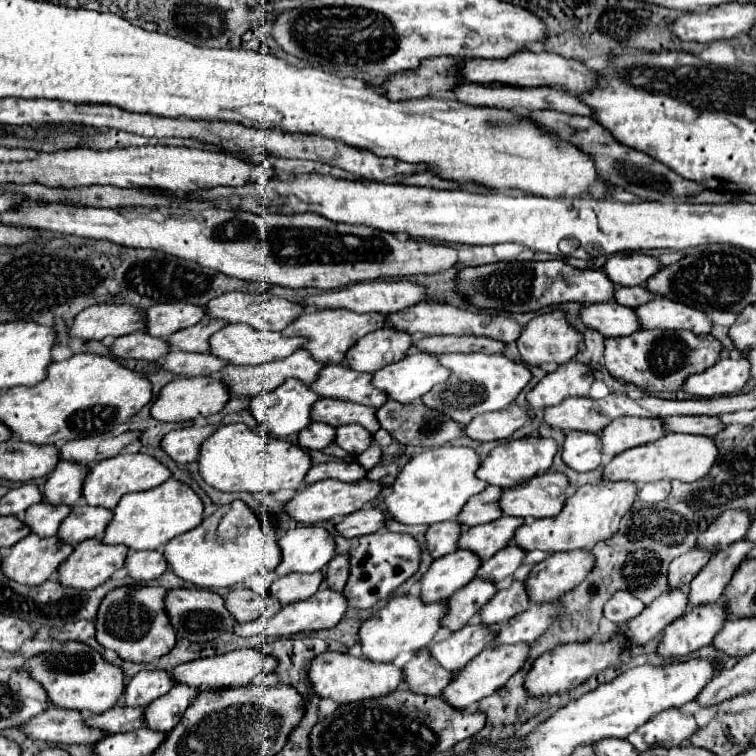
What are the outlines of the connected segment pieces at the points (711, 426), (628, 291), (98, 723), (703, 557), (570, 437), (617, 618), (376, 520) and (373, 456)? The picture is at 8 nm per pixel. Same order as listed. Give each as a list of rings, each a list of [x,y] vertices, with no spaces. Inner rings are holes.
[[[669,416],[665,418],[665,428],[669,432],[685,432],[685,434],[701,434],[701,436],[715,436],[723,430],[723,422],[711,416]]]
[[[623,286],[619,290],[615,290],[615,300],[623,306],[629,306],[629,308],[635,308],[635,306],[643,306],[643,302],[651,300],[651,298],[657,298],[659,294],[651,294],[651,290],[647,290],[645,286]]]
[[[115,706],[103,714],[87,714],[87,724],[93,728],[103,728],[111,734],[127,732],[143,726],[143,706]]]
[[[695,548],[675,558],[675,562],[671,562],[669,566],[669,586],[677,588],[683,584],[689,584],[709,560],[711,560],[711,554],[707,554],[707,550],[695,550]]]
[[[567,432],[563,444],[563,460],[577,472],[595,470],[603,464],[603,454],[599,454],[599,434],[589,432]]]
[[[617,592],[611,596],[611,600],[607,602],[603,616],[615,624],[627,624],[631,618],[639,616],[643,612],[645,604],[639,602],[633,594],[629,592]]]
[[[365,506],[359,512],[345,516],[337,524],[339,534],[343,534],[345,538],[373,534],[373,532],[379,532],[381,528],[385,528],[385,514],[379,508],[371,508],[371,506]]]
[[[373,444],[367,452],[363,452],[361,456],[359,456],[359,462],[361,462],[361,466],[365,468],[365,470],[369,470],[369,468],[373,468],[375,464],[377,464],[377,460],[379,460],[379,448]]]

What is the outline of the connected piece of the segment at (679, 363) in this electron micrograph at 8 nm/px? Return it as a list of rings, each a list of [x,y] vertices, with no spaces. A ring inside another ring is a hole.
[[[639,330],[631,336],[605,340],[605,368],[613,378],[631,382],[645,392],[677,392],[691,374],[719,362],[723,346],[713,334],[691,334],[689,330]]]

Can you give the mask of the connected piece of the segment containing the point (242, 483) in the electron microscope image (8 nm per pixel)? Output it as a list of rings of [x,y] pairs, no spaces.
[[[221,424],[219,430],[211,438],[207,438],[207,442],[201,444],[201,456],[199,456],[199,470],[201,470],[203,480],[215,486],[217,490],[262,492],[264,495],[269,495],[269,498],[277,496],[277,498],[287,498],[289,501],[296,495],[309,468],[311,468],[311,456],[307,450],[303,450],[301,446],[293,446],[291,442],[283,438],[259,434],[257,430],[247,428],[245,424],[227,424],[227,426]]]

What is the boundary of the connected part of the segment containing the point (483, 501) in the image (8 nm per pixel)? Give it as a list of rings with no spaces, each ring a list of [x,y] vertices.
[[[487,486],[481,494],[473,496],[471,502],[467,502],[463,506],[463,512],[459,514],[459,522],[463,526],[477,526],[477,524],[487,524],[493,522],[497,518],[503,516],[503,512],[499,510],[499,494],[503,490],[499,490],[497,486]]]

